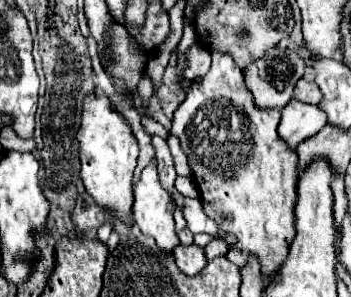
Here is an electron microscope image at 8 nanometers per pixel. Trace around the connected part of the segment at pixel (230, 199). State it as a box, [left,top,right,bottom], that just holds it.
[172,52,300,279]

